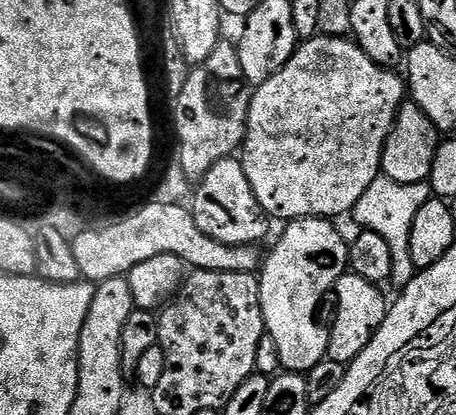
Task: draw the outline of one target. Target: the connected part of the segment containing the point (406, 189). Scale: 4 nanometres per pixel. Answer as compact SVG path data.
M379 176L367 187L366 192L353 208L353 219L363 229L378 234L388 243L392 252L392 272L389 283L394 286L393 289L405 288L416 276L418 270L413 264L413 258L410 257L410 231L418 210L431 198L431 188L426 182L398 183L388 177Z

